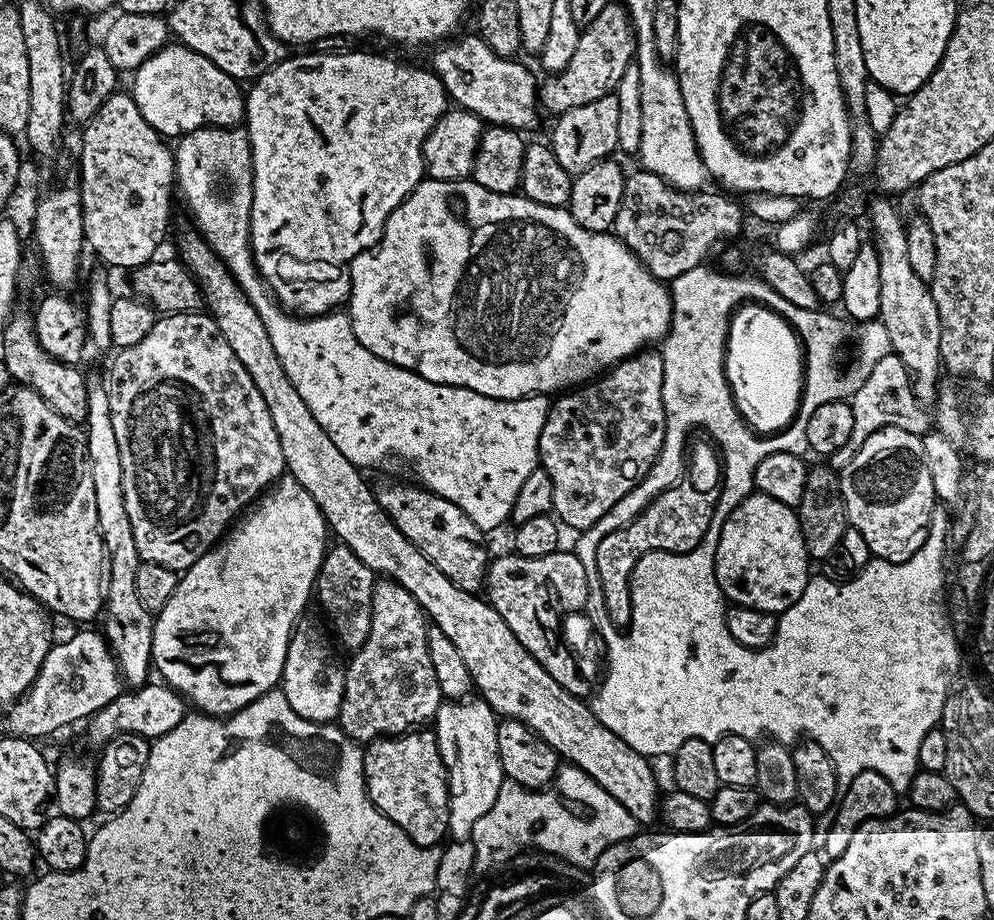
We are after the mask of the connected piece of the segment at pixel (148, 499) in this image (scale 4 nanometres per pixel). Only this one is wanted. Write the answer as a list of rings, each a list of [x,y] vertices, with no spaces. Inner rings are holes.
[[[203,311],[161,315],[150,334],[146,334],[146,338],[142,338],[142,342],[137,342],[135,346],[123,349],[122,356],[128,364],[176,364],[176,368],[112,368],[106,375],[106,383],[110,394],[110,418],[114,418],[114,434],[118,437],[118,454],[122,454],[122,490],[126,498],[126,514],[130,517],[130,530],[134,530],[134,546],[138,546],[143,563],[161,564],[183,574],[190,566],[194,566],[194,562],[198,562],[198,558],[202,558],[202,554],[212,549],[212,545],[229,531],[233,521],[265,489],[285,475],[282,442],[278,442],[278,430],[274,430],[274,422],[270,422],[270,410],[266,410],[266,402],[262,402],[262,394],[258,394],[254,378],[246,374],[246,366],[238,362],[234,350],[230,350],[230,342],[222,338],[222,330],[218,330],[211,315]],[[196,364],[224,364],[224,368],[196,368]]]

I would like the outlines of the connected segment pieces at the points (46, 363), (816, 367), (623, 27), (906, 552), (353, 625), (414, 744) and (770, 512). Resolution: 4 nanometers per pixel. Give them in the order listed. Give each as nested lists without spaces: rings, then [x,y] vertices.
[[[13,315],[2,329],[4,336],[2,362],[8,367],[8,373],[12,375],[13,381],[33,388],[55,412],[62,414],[62,418],[77,422],[87,421],[88,382],[85,373],[80,373],[81,369],[75,364],[63,364],[50,358],[50,354],[46,354],[46,350],[42,350],[38,342],[33,317],[20,315]]]
[[[817,310],[814,312],[813,323],[821,324],[826,322],[826,327],[822,331],[826,335],[820,337],[819,348],[822,350],[822,359],[819,364],[810,364],[810,380],[808,380],[808,394],[804,405],[808,408],[802,408],[800,418],[807,418],[808,413],[816,409],[817,406],[822,406],[822,402],[829,400],[848,400],[862,386],[862,382],[866,382],[866,378],[870,374],[870,370],[874,370],[874,366],[880,361],[883,356],[889,355],[892,352],[890,338],[887,337],[886,326],[877,318],[874,320],[863,321],[859,325],[860,328],[856,332],[856,361],[849,366],[845,372],[840,372],[833,378],[832,384],[836,389],[832,392],[832,384],[830,382],[830,374],[832,367],[836,364],[836,347],[840,344],[840,339],[844,336],[844,328],[840,325],[840,320],[836,316],[830,314],[825,315],[823,311]]]
[[[608,3],[606,10],[601,10],[594,22],[583,25],[570,62],[566,62],[561,72],[549,75],[545,84],[543,81],[539,85],[538,100],[543,111],[559,114],[574,110],[574,106],[586,106],[586,102],[598,102],[598,98],[615,93],[626,66],[634,62],[635,54],[636,33],[632,31],[628,11],[623,3]]]
[[[891,426],[878,430],[874,434],[870,434],[870,438],[866,438],[866,442],[862,442],[862,446],[858,450],[858,454],[854,454],[854,458],[850,458],[850,462],[846,462],[846,466],[839,469],[840,489],[842,490],[842,498],[844,499],[844,509],[848,515],[848,522],[851,527],[858,530],[858,534],[862,534],[862,538],[866,538],[866,546],[869,553],[877,560],[889,560],[897,564],[898,562],[906,562],[914,553],[924,544],[925,529],[927,529],[931,518],[932,509],[937,507],[938,501],[936,491],[932,485],[930,478],[930,470],[928,463],[924,457],[923,442],[921,437],[915,432],[907,432],[901,428],[893,428]]]
[[[337,543],[335,547],[329,547],[324,553],[320,573],[316,575],[314,596],[315,599],[320,599],[320,604],[332,623],[331,635],[336,635],[348,650],[355,650],[362,646],[362,642],[366,642],[370,634],[374,574],[368,569],[366,562],[362,562],[362,558],[354,554],[354,550],[342,543]]]
[[[413,730],[405,732],[403,736],[373,740],[363,749],[363,753],[364,785],[376,809],[386,814],[390,822],[402,826],[402,830],[406,830],[408,837],[418,842],[418,846],[437,847],[448,836],[448,775],[444,769],[442,754],[436,745],[435,731]]]
[[[753,491],[726,518],[722,534],[715,539],[716,581],[720,591],[724,593],[725,601],[741,608],[779,614],[794,606],[798,598],[802,598],[802,590],[806,590],[810,579],[810,557],[802,538],[800,518],[793,505],[783,504],[778,502],[778,498],[770,498],[766,494]]]

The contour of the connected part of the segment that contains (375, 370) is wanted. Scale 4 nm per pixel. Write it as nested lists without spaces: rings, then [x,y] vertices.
[[[243,127],[199,128],[179,137],[174,144],[178,188],[184,191],[184,200],[192,211],[195,231],[218,254],[228,273],[240,283],[246,298],[258,310],[274,345],[274,354],[286,370],[286,378],[294,382],[294,390],[302,394],[302,402],[310,406],[310,414],[318,418],[322,430],[330,434],[330,442],[357,466],[380,464],[387,456],[405,460],[416,471],[415,479],[430,492],[454,502],[481,530],[508,524],[514,498],[530,470],[538,467],[540,435],[548,417],[550,400],[547,395],[523,396],[520,400],[486,398],[469,388],[449,384],[435,384],[417,372],[394,366],[366,350],[354,338],[352,322],[344,310],[333,310],[323,316],[297,318],[285,312],[268,290],[268,285],[256,271],[252,257],[252,147]]]

